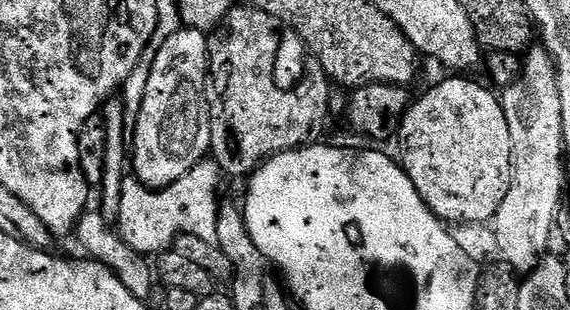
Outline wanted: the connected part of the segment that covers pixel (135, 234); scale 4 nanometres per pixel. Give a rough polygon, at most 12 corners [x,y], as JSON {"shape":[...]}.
{"shape":[[194,164],[155,192],[125,177],[120,237],[145,256],[215,242],[222,171]]}

